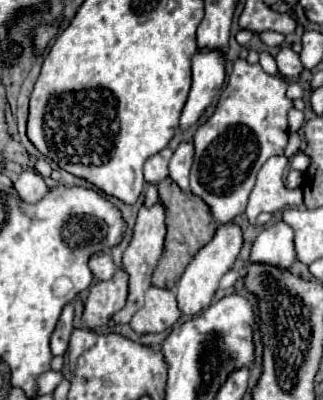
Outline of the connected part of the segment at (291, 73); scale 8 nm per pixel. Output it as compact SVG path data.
M290 46L280 48L280 52L276 54L276 64L282 78L298 78L302 72L302 62Z

